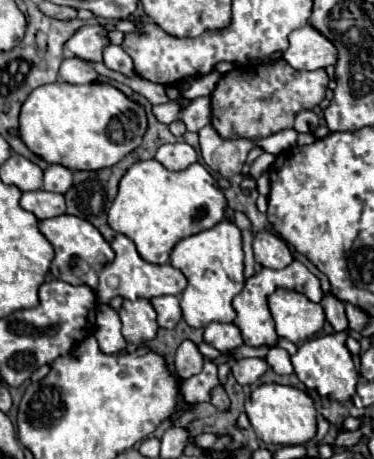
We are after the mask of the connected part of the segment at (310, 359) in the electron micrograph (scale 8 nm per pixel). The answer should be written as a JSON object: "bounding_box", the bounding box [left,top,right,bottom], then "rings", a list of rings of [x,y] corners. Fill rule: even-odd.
{"bounding_box":[292,332,358,400],"rings":[[[334,332],[334,334],[324,334],[318,338],[306,340],[298,352],[292,356],[294,372],[300,378],[308,390],[314,390],[324,398],[330,400],[350,400],[356,394],[356,382],[358,382],[358,372],[352,362],[352,354],[346,346],[346,332]]]}

